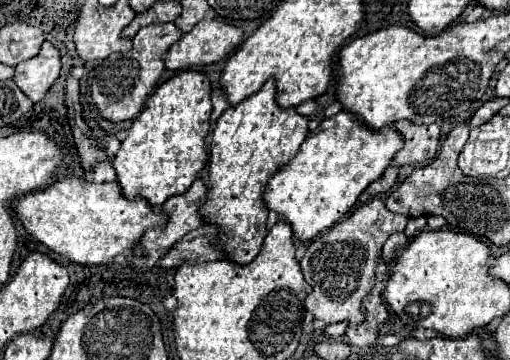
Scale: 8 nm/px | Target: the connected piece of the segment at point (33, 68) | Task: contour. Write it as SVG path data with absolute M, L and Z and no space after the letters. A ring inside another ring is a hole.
M44 42L38 56L16 66L16 84L20 90L32 100L40 102L48 88L60 74L60 52L52 46L52 42Z

